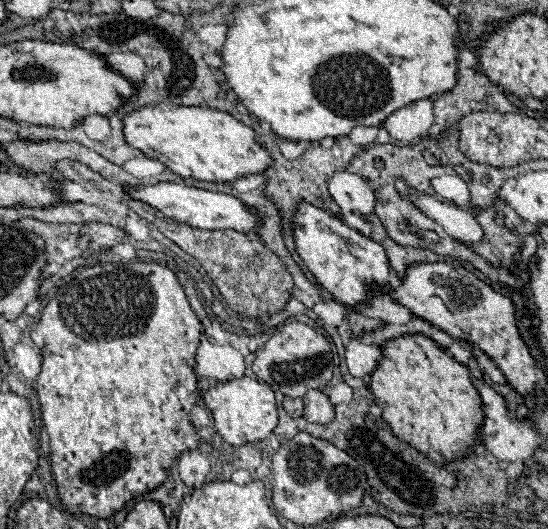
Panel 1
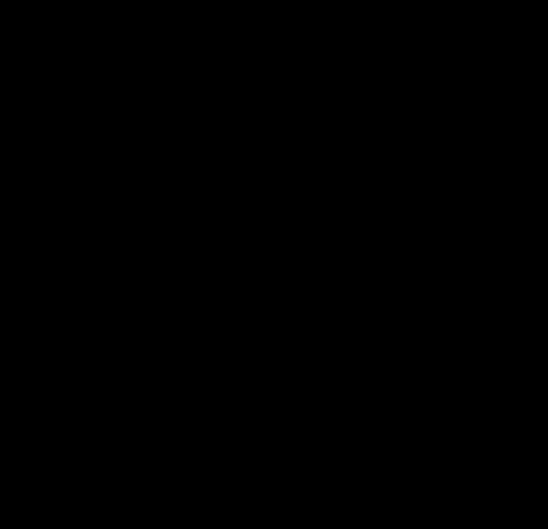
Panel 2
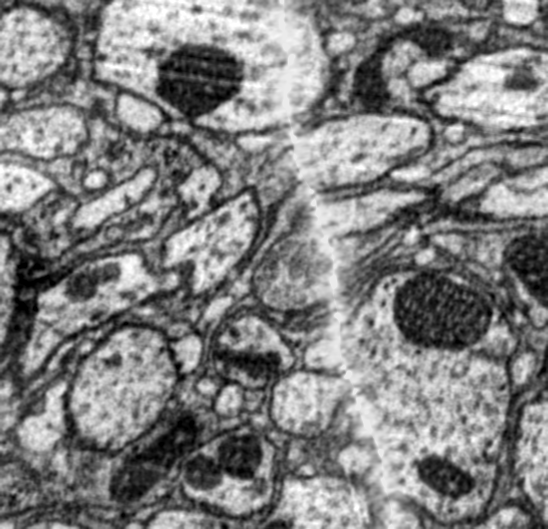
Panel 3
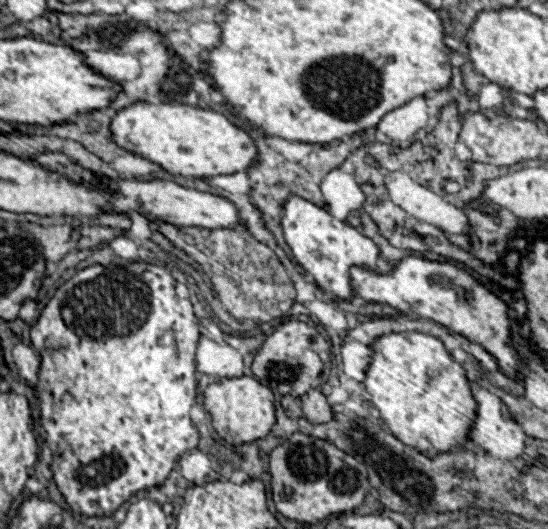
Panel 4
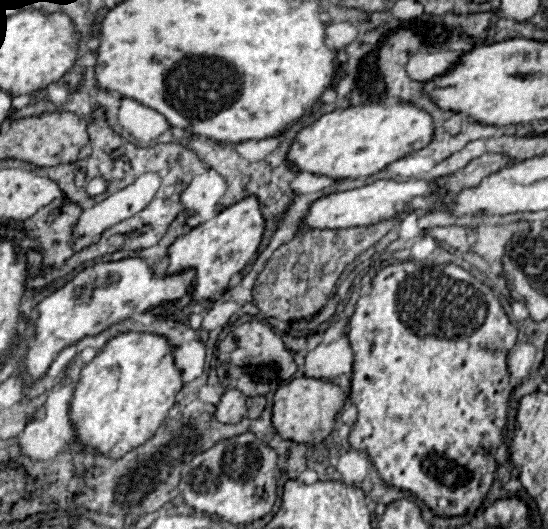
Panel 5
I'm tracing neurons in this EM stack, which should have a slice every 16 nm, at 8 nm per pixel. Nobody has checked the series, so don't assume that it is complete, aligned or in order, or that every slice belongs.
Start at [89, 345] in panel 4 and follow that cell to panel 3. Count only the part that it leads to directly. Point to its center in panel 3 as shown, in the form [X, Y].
[430, 384]

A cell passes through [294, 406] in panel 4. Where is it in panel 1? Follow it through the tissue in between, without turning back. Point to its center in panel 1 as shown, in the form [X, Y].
[294, 406]

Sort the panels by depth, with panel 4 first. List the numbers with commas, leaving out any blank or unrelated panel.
4, 5, 3, 1

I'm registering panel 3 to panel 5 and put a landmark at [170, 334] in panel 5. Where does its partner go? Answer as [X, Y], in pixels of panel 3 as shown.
[169, 327]

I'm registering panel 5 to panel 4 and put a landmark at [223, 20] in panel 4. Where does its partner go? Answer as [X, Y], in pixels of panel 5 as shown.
[324, 20]

